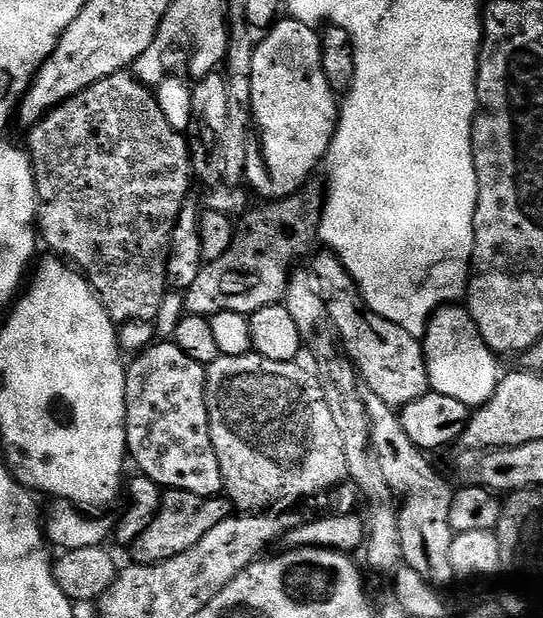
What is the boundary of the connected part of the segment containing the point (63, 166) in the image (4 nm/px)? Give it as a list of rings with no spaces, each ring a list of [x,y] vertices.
[[[133,72],[113,73],[96,83],[92,83],[84,91],[80,91],[67,101],[62,101],[50,110],[37,125],[29,130],[30,165],[34,168],[34,182],[38,192],[38,220],[41,240],[47,245],[51,254],[57,255],[67,262],[73,263],[84,274],[94,293],[102,300],[103,307],[114,320],[115,326],[127,325],[130,321],[153,322],[154,316],[160,311],[160,303],[164,303],[168,292],[166,284],[166,260],[170,257],[170,236],[178,222],[180,211],[188,203],[186,197],[192,186],[192,170],[190,168],[190,143],[179,130],[164,119],[164,111],[160,111],[157,96],[143,85]]]

